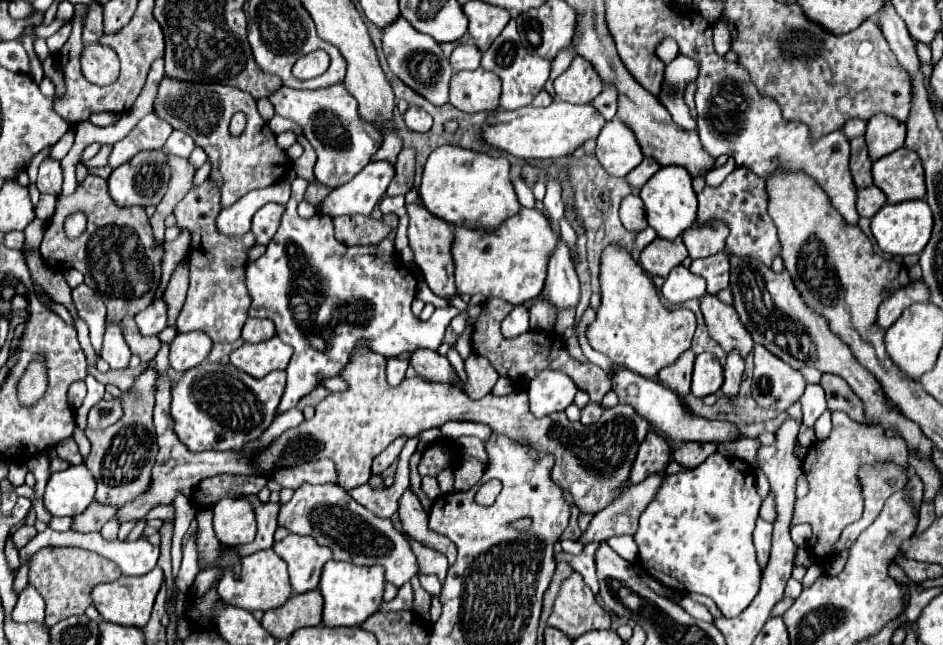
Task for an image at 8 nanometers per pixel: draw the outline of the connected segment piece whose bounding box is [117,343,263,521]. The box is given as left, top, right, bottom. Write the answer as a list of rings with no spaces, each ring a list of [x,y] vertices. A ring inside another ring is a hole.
[[[161,343],[161,349],[155,357],[155,365],[159,369],[159,391],[157,391],[157,399],[155,399],[155,411],[153,411],[153,419],[155,419],[155,429],[157,429],[157,443],[159,443],[159,455],[157,455],[157,463],[153,467],[153,487],[151,491],[147,491],[147,495],[143,495],[143,499],[139,499],[139,503],[131,503],[131,507],[123,507],[117,511],[117,517],[121,521],[129,521],[129,519],[143,519],[145,513],[149,509],[153,509],[155,505],[163,505],[163,503],[173,503],[175,493],[183,491],[185,495],[191,495],[191,491],[195,489],[195,483],[199,483],[199,479],[205,477],[213,477],[219,473],[231,473],[231,475],[263,475],[263,471],[259,469],[259,465],[255,463],[257,453],[241,453],[241,451],[201,451],[201,453],[193,453],[189,451],[179,437],[175,435],[175,421],[171,417],[171,381],[169,381],[169,343]]]

